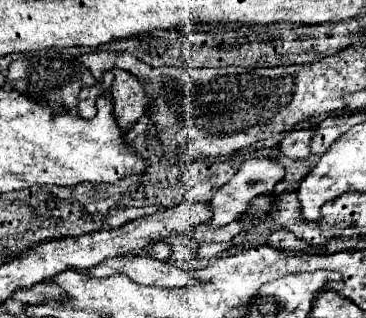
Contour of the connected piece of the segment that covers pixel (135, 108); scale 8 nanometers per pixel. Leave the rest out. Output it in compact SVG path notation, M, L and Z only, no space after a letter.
M116 69L110 93L112 93L114 117L118 127L122 131L132 129L142 119L144 105L148 105L148 99L140 81L134 75Z

